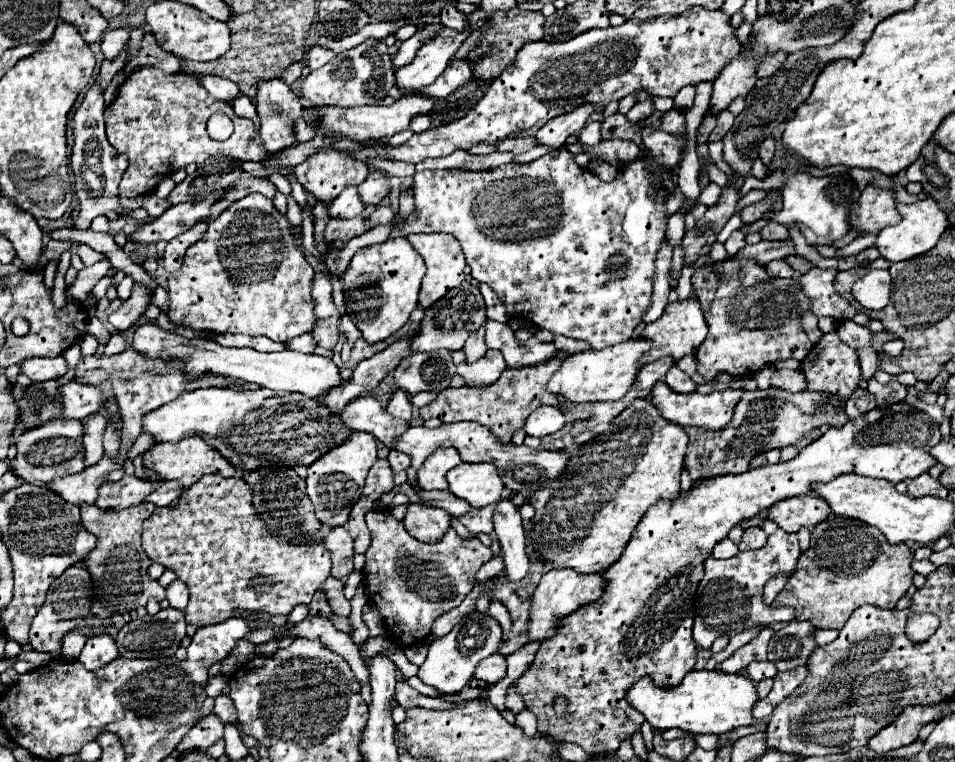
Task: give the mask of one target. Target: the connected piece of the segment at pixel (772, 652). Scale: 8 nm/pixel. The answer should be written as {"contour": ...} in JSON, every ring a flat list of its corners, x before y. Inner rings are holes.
{"contour":[[791,620,771,636,767,660,773,662,777,670,793,670,807,664,815,648,815,626,809,620]]}

